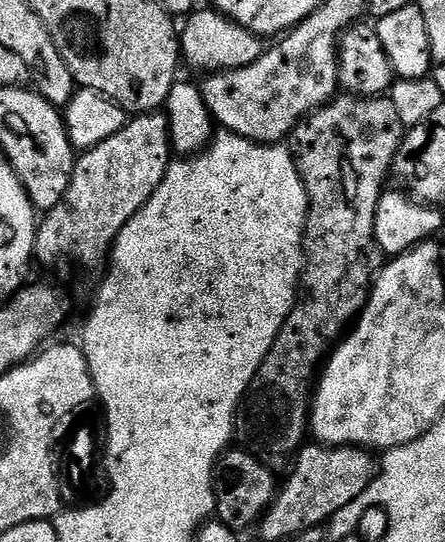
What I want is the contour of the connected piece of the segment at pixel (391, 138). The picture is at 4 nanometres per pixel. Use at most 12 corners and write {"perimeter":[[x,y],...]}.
{"perimeter":[[343,93],[289,136],[307,190],[301,298],[235,416],[286,468],[325,357],[385,256],[379,196],[405,128]]}

